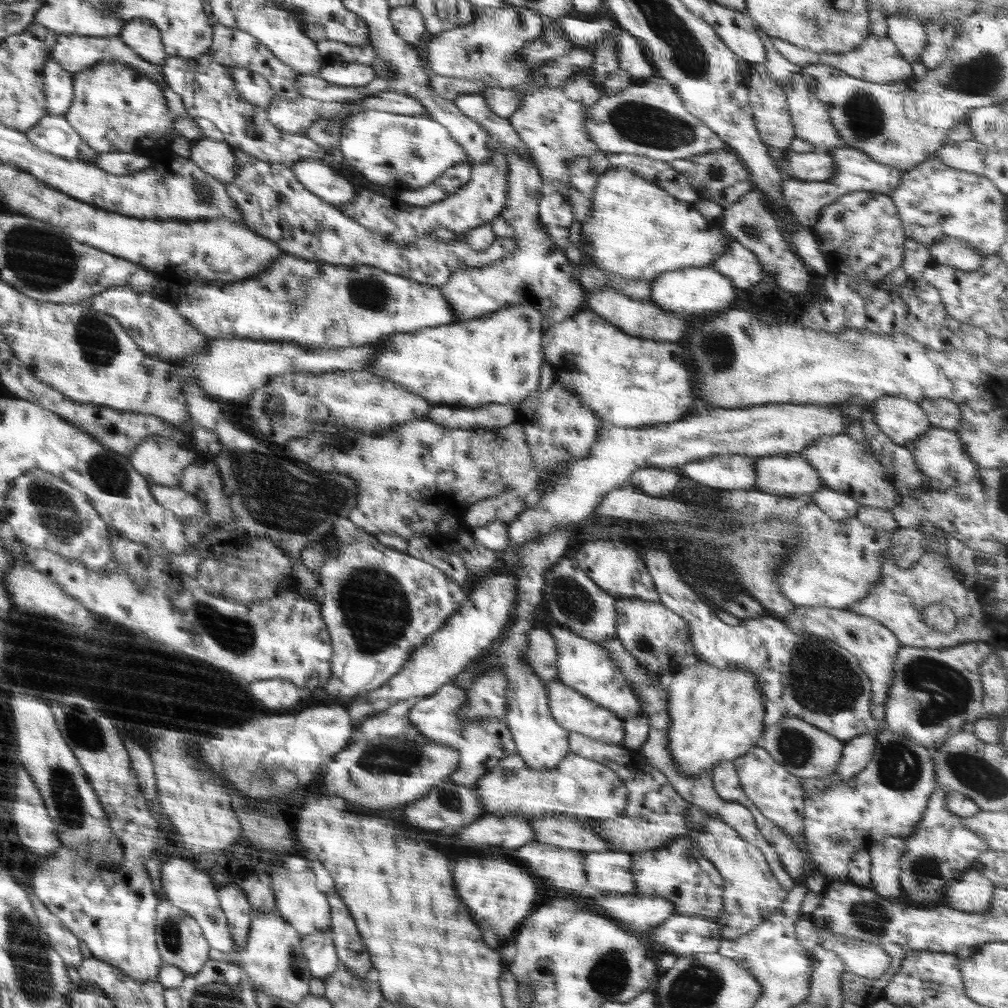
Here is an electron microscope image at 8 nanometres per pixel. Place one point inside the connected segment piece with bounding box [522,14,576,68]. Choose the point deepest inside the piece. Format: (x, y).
(551, 43)

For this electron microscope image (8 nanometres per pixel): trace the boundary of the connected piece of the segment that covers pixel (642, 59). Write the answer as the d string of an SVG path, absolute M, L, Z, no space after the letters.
M617 30L618 66L632 76L654 76L654 66L648 62L648 52L644 44L624 30Z

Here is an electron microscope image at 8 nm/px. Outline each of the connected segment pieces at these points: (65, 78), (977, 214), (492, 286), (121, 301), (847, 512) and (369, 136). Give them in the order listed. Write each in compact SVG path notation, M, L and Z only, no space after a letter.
M52 58L44 61L45 69L45 94L48 106L48 114L65 116L66 110L70 108L73 99L73 73L63 69L61 65Z
M929 158L913 169L905 171L898 188L892 194L888 194L888 197L896 205L906 238L916 240L926 248L932 247L941 238L952 237L965 241L984 255L994 255L999 253L1005 242L1007 226L1004 214L1004 194L985 176L950 168L942 164L938 158Z
M506 147L505 150L510 167L509 190L506 206L500 216L514 228L514 237L517 238L515 250L503 260L496 260L495 264L454 272L446 284L439 286L440 291L451 305L455 322L484 317L510 305L526 302L537 309L542 319L556 324L586 310L589 306L588 291L576 280L575 268L561 250L561 245L551 240L538 219L538 192L545 189L539 170L526 158L518 156L514 148Z
M112 286L92 297L92 309L116 317L145 353L156 355L163 361L184 360L186 354L202 354L212 339L192 327L192 323L179 314L176 306L163 302L151 292Z
M828 487L820 488L818 492L814 492L811 495L819 510L830 516L830 519L837 521L855 518L862 509L861 504L848 493Z
M362 110L352 113L340 126L339 148L343 152L345 163L374 184L392 188L396 193L414 190L432 184L448 168L468 162L468 153L450 136L450 132L437 120L428 115L397 115L390 112Z

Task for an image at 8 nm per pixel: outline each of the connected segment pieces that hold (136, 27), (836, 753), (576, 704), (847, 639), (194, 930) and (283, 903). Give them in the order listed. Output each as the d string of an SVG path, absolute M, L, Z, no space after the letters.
M132 19L128 21L119 38L136 51L142 59L158 67L164 66L167 54L162 45L161 33L150 20Z
M784 717L775 724L766 725L757 746L766 749L778 764L784 766L794 777L802 780L822 779L834 775L836 767L839 766L837 763L842 759L845 744L846 742L808 724L801 718Z
M546 681L548 691L548 708L556 723L569 732L589 736L592 740L602 741L606 744L621 745L625 740L624 720L613 714L610 709L604 708L580 692L558 681Z
M824 607L824 622L828 626L828 632L836 632L836 644L856 655L860 661L862 671L870 679L872 685L872 703L870 710L872 717L879 722L885 716L884 706L888 700L888 688L894 682L894 660L898 650L902 647L896 635L890 629L876 619L864 615L858 615L846 609Z
M160 896L156 907L156 930L155 935L158 952L163 965L177 966L186 976L196 974L202 970L204 963L209 959L210 946L206 937L202 934L200 925L181 908L174 906L166 898Z
M282 859L277 860L278 862L273 864L270 878L272 878L271 889L275 896L275 904L282 918L302 936L312 934L314 931L330 931L331 908L326 894L318 891L316 876L311 868L306 868L302 872L290 872L284 868Z

